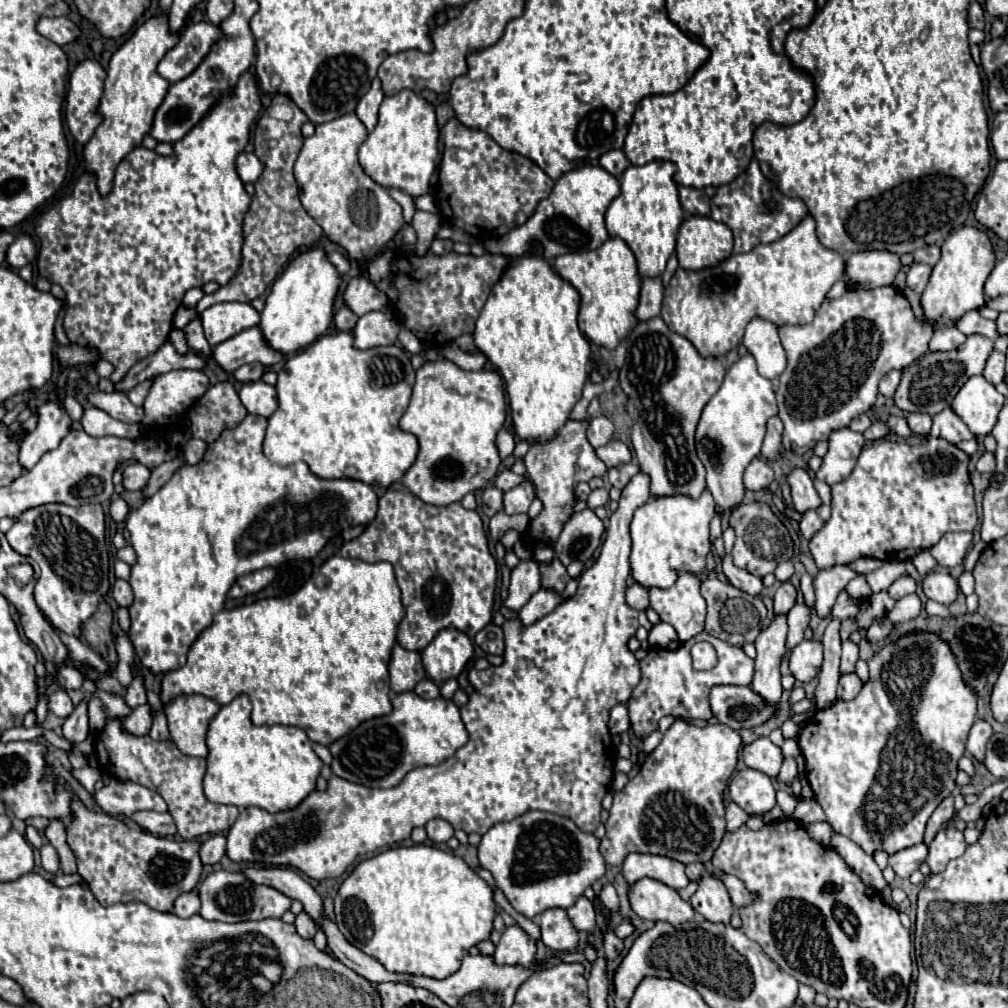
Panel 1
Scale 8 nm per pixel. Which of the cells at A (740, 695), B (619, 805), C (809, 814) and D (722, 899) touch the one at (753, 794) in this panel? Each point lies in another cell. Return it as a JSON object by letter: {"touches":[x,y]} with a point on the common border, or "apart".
{"A":"apart","B":{"touches":[728,782]},"C":"apart","D":"apart"}

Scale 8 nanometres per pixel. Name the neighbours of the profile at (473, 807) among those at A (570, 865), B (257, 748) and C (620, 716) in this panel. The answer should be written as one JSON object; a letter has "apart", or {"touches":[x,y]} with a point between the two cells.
{"A":{"touches":[547,812]},"B":{"touches":[281,811]},"C":{"touches":[609,713]}}

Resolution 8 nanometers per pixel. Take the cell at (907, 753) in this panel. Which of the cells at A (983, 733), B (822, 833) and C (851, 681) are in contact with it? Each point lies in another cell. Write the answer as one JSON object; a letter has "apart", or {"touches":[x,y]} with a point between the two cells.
{"A":{"touches":[967,735]},"B":{"touches":[830,825]},"C":{"touches":[853,697]}}

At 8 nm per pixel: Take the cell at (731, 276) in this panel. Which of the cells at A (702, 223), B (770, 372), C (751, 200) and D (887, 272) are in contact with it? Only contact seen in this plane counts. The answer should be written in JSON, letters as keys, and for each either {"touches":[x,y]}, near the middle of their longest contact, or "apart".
{"A":{"touches":[704,267]},"B":{"touches":[759,318]},"C":{"touches":[774,240]},"D":{"touches":[844,267]}}

